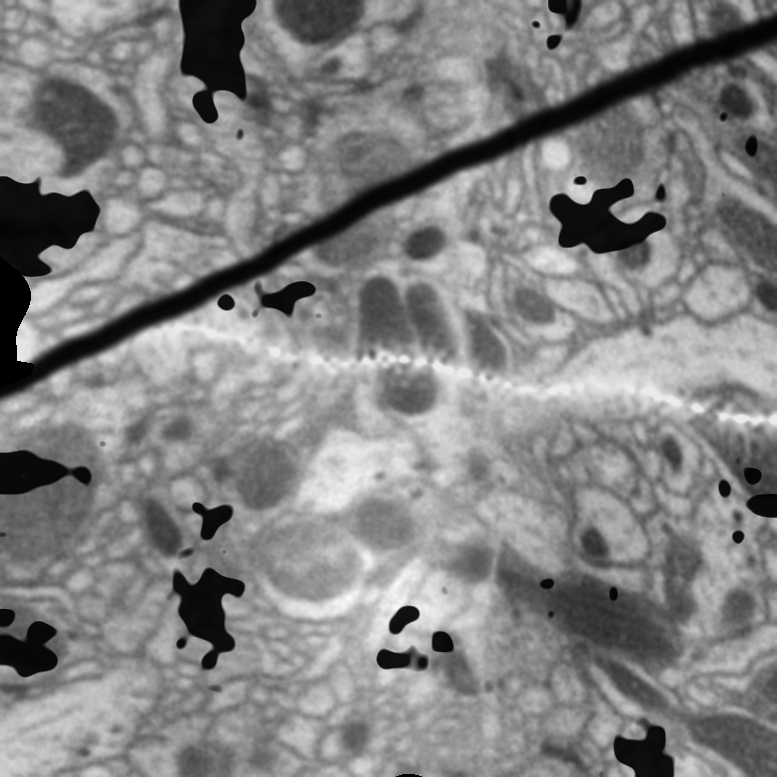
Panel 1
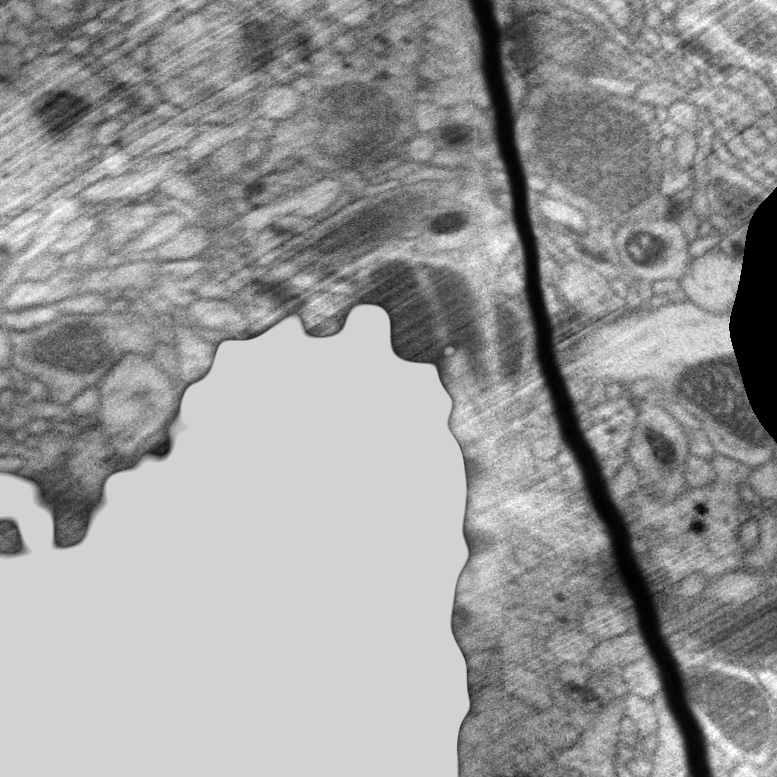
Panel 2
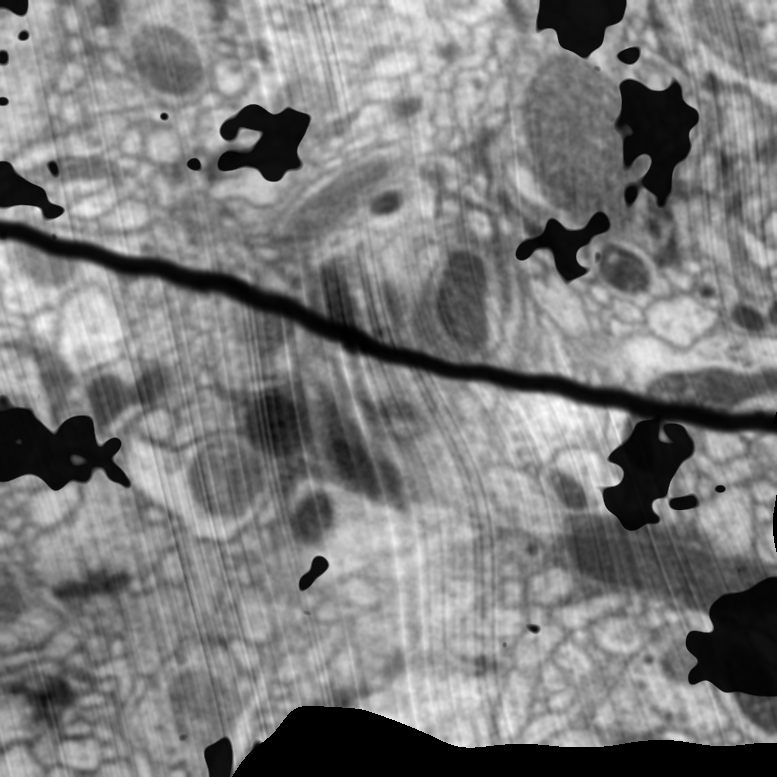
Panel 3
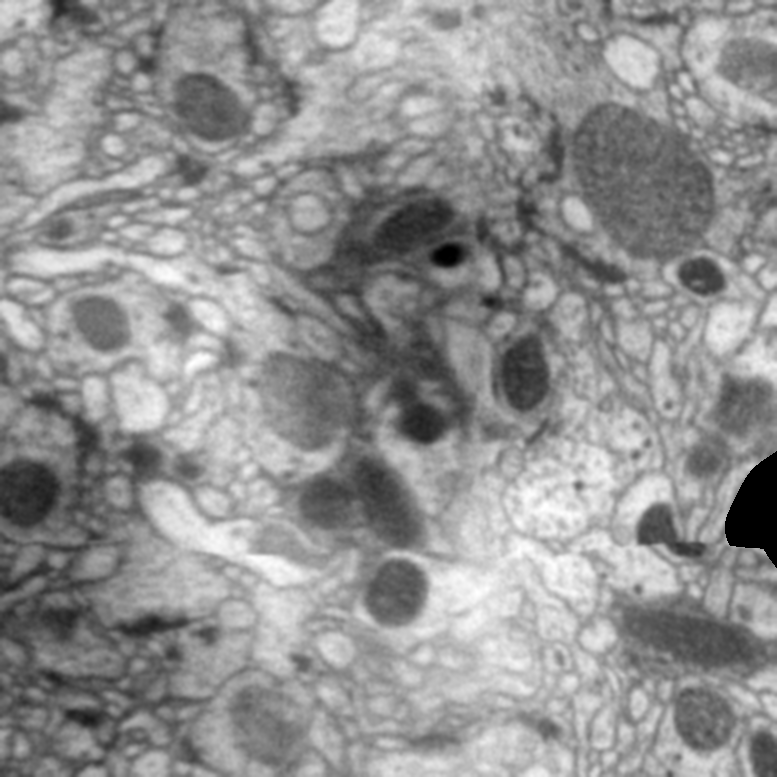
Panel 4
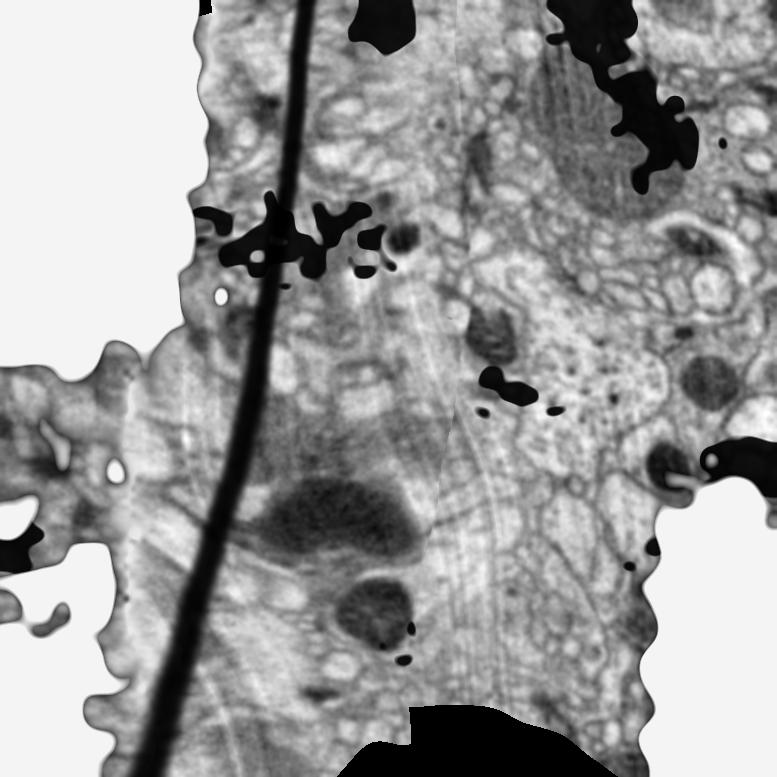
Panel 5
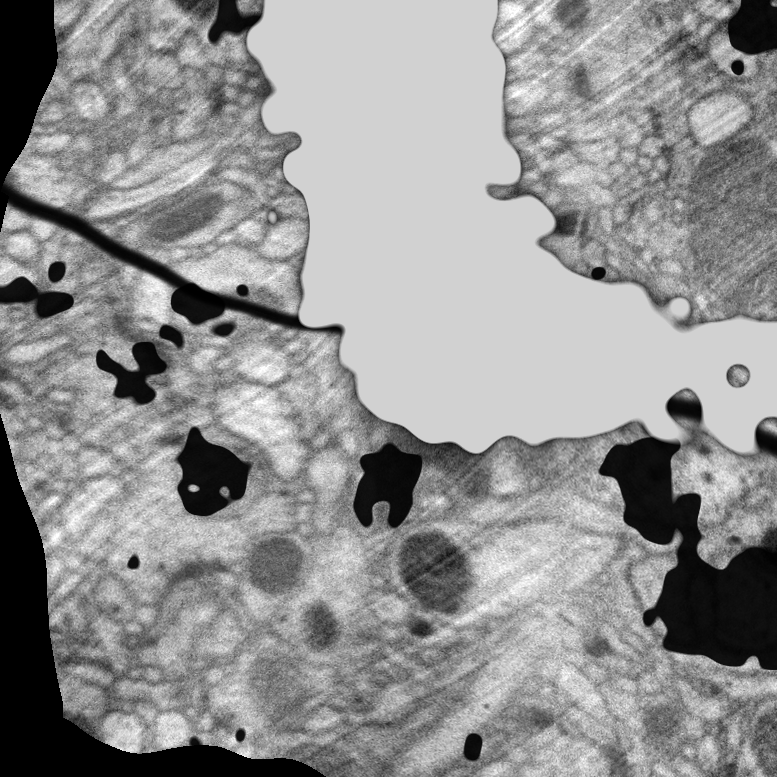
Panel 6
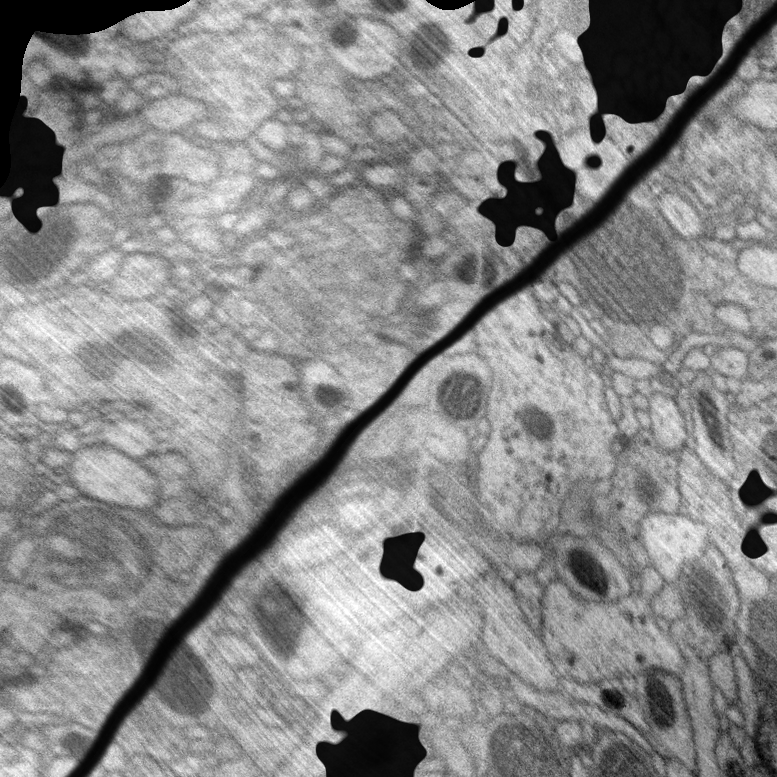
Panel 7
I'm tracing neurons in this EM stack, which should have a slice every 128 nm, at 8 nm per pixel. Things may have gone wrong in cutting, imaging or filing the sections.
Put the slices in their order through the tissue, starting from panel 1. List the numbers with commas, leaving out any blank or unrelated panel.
1, 2, 3, 4, 5, 6, 7

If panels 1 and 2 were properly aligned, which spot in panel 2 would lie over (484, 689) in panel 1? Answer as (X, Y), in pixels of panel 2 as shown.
(504, 646)

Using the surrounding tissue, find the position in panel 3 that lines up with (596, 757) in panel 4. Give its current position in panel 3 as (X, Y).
(541, 695)

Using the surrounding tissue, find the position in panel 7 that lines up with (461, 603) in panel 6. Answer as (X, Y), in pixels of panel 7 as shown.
(308, 651)

